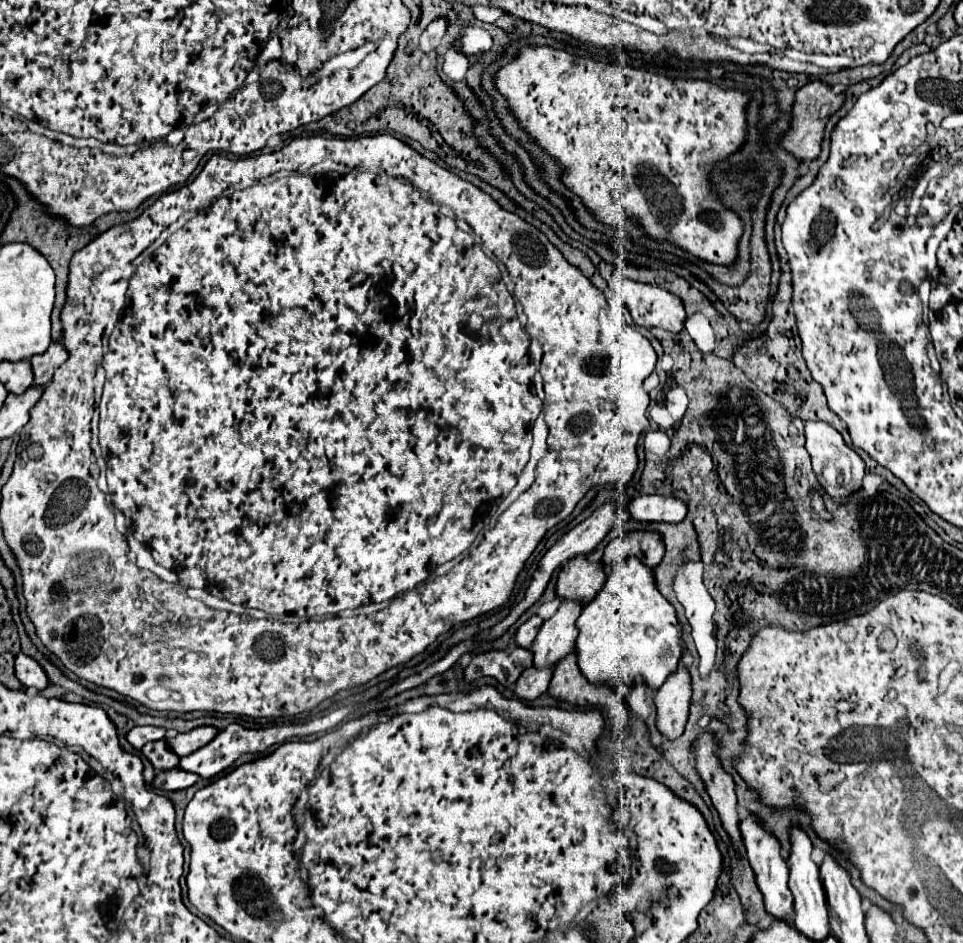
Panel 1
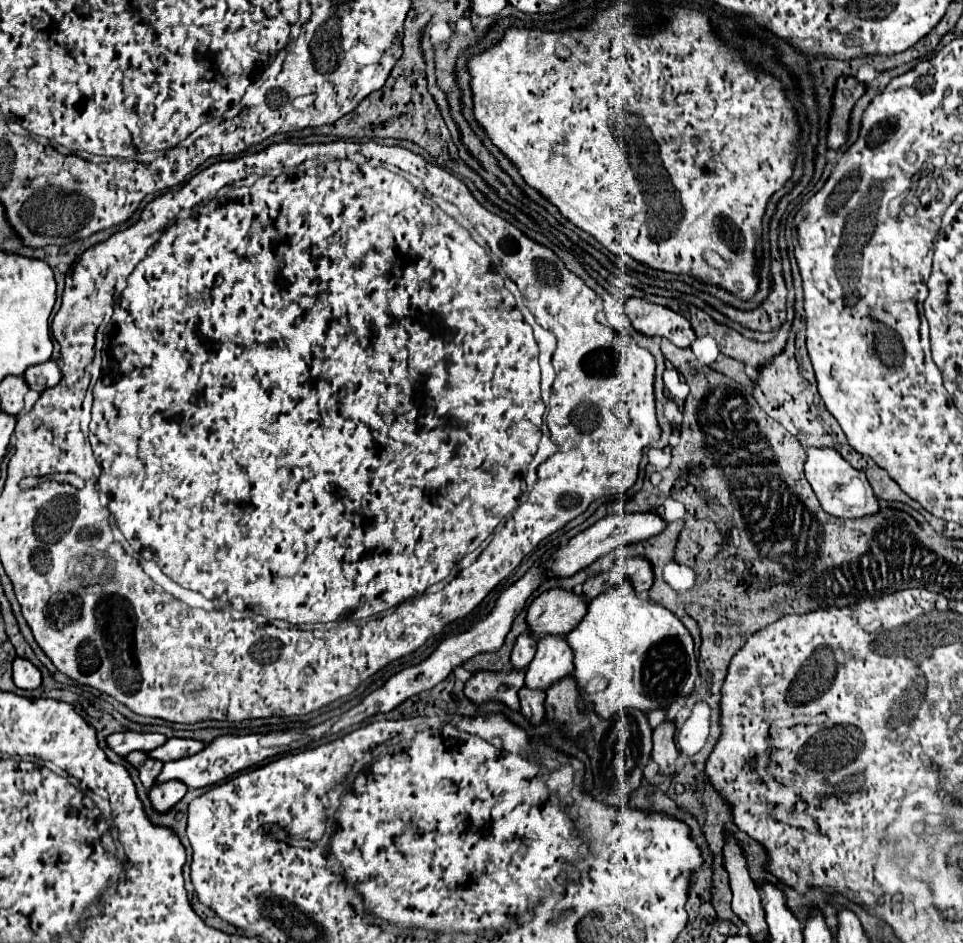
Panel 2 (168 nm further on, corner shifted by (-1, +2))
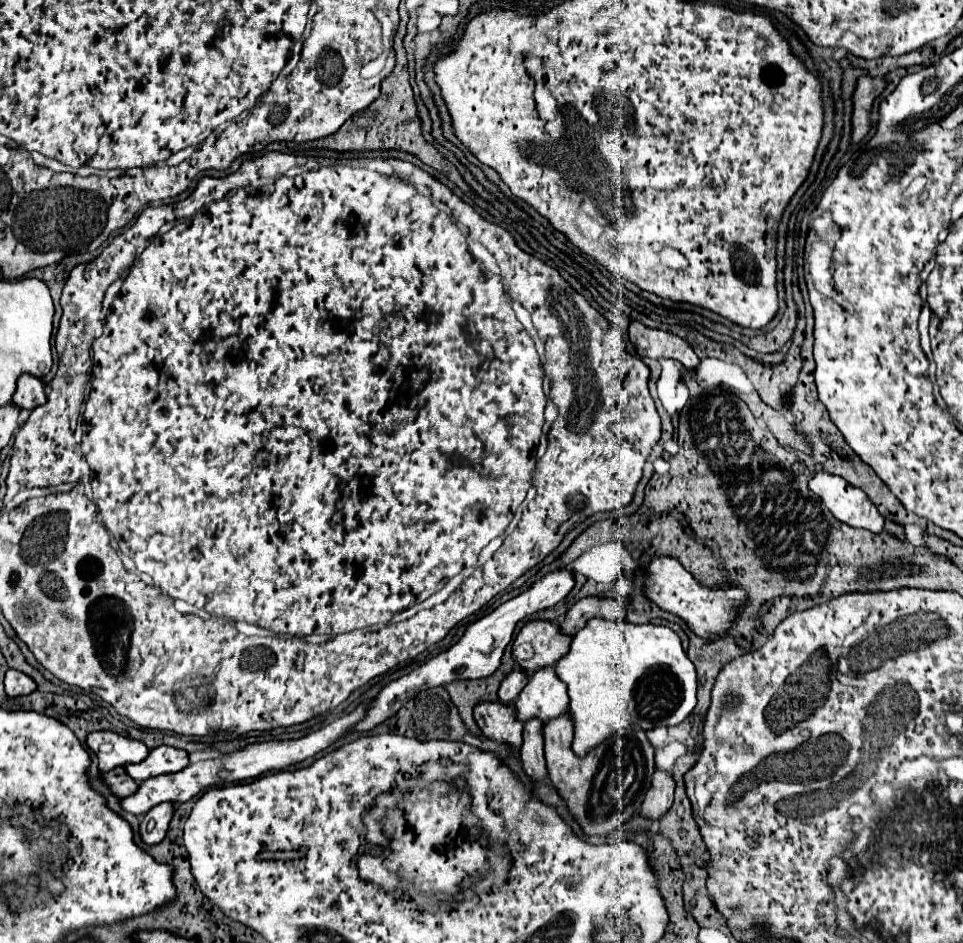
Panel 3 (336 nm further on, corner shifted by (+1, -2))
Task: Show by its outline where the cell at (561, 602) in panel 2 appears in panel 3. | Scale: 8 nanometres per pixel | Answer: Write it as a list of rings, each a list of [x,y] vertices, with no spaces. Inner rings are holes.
[[[534,619],[526,621],[516,635],[512,653],[518,665],[532,675],[532,671],[544,665],[554,665],[568,651],[570,639],[572,637],[566,637],[556,621]]]

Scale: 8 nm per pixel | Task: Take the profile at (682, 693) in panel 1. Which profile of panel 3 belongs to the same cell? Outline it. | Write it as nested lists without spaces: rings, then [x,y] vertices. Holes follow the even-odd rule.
[[[656,769],[652,775],[652,787],[648,789],[646,799],[642,803],[642,815],[650,819],[660,819],[672,805],[674,789],[676,789],[676,783],[672,773]]]

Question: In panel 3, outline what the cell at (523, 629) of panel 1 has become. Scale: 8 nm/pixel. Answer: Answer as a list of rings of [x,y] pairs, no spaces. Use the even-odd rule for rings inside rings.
[[[516,665],[502,681],[500,691],[498,691],[498,699],[506,705],[510,705],[516,699],[516,693],[520,693],[520,689],[526,685],[528,677],[524,675],[524,669],[520,669],[520,665]]]

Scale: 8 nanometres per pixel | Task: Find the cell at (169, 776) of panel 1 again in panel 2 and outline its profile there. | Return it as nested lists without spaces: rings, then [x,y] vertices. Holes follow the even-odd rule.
[[[168,781],[166,785],[154,785],[150,789],[152,807],[158,813],[168,813],[184,795],[186,795],[186,785],[182,785],[180,781]]]

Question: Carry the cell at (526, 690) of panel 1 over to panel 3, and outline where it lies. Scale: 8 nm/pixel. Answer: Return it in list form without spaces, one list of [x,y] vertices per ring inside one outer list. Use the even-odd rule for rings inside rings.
[[[532,717],[524,723],[524,743],[520,747],[520,759],[526,775],[532,779],[546,777],[546,761],[544,761],[544,741],[542,741],[542,721]]]

